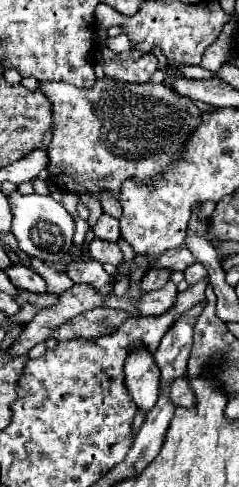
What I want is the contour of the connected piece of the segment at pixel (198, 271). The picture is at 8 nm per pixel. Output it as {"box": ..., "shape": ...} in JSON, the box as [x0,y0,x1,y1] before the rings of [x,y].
{"box":[185,262,207,284],"shape":[[[197,262],[185,268],[185,280],[187,280],[187,284],[195,284],[195,282],[199,282],[205,276],[207,276],[205,268],[201,264],[197,264]]]}

